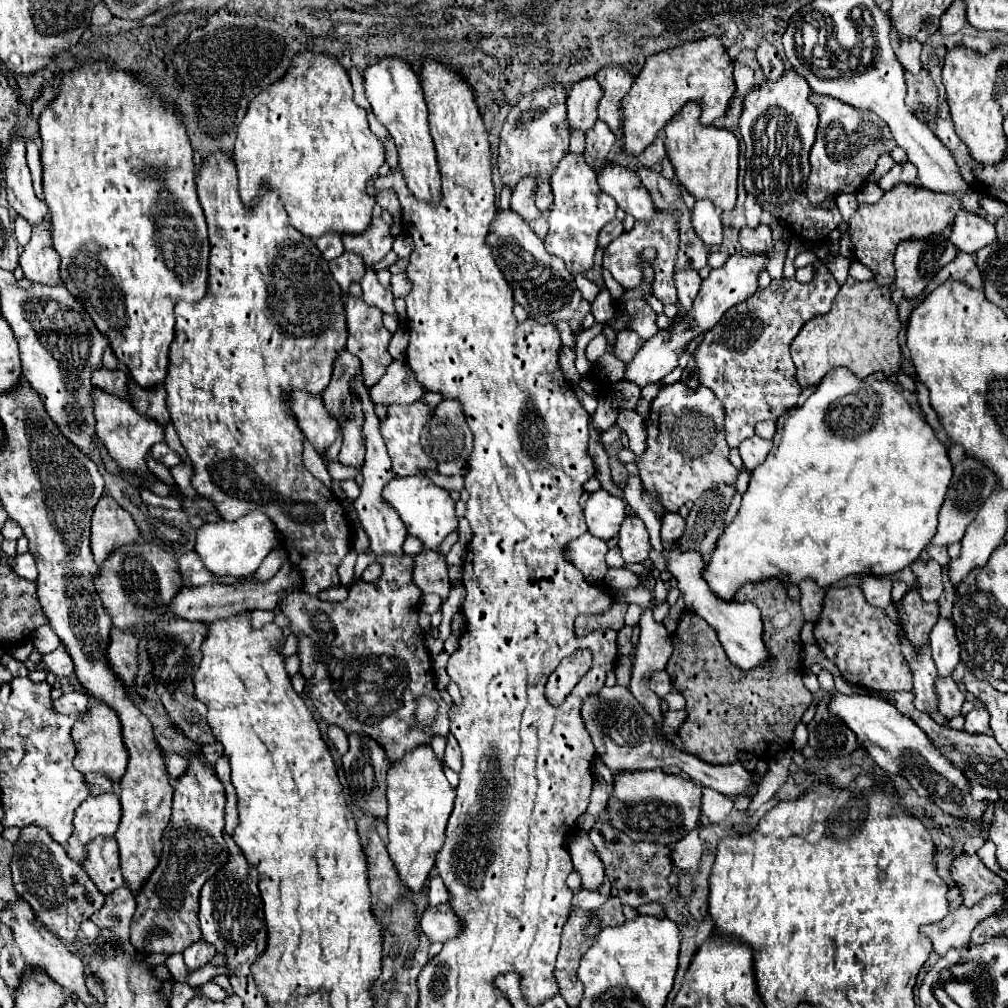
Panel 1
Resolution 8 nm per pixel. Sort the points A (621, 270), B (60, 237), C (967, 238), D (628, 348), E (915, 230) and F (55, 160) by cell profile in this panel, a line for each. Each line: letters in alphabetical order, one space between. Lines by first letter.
A
B F
C
D
E

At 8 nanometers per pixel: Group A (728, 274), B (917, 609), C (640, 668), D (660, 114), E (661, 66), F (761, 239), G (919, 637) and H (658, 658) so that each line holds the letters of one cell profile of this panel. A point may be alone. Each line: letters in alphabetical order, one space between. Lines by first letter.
A
B G
C H
D E
F

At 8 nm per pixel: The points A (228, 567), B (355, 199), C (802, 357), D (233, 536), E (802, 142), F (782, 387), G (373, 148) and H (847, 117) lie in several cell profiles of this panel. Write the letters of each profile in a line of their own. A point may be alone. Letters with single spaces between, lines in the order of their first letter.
A D
B G
C
E
F
H

